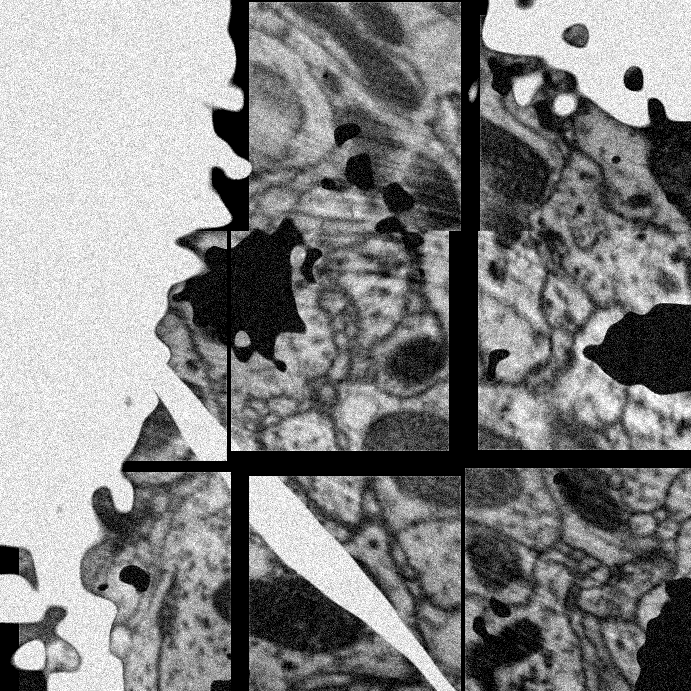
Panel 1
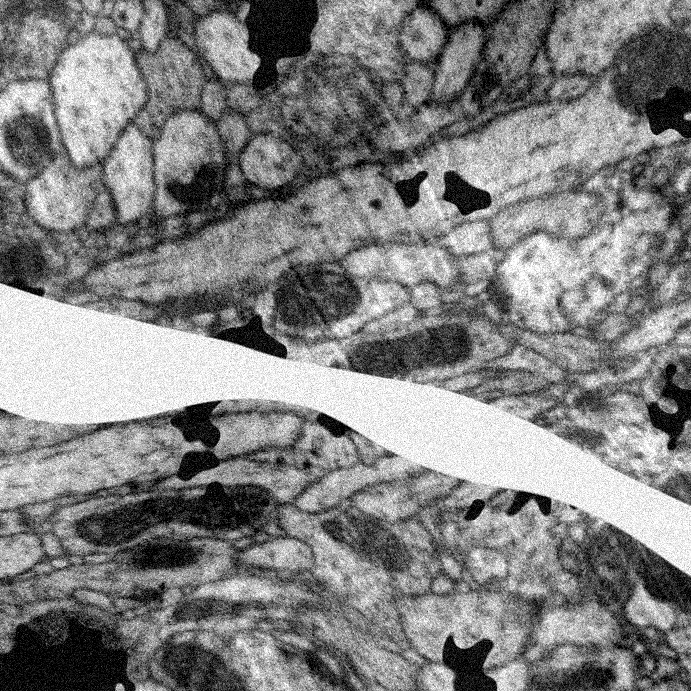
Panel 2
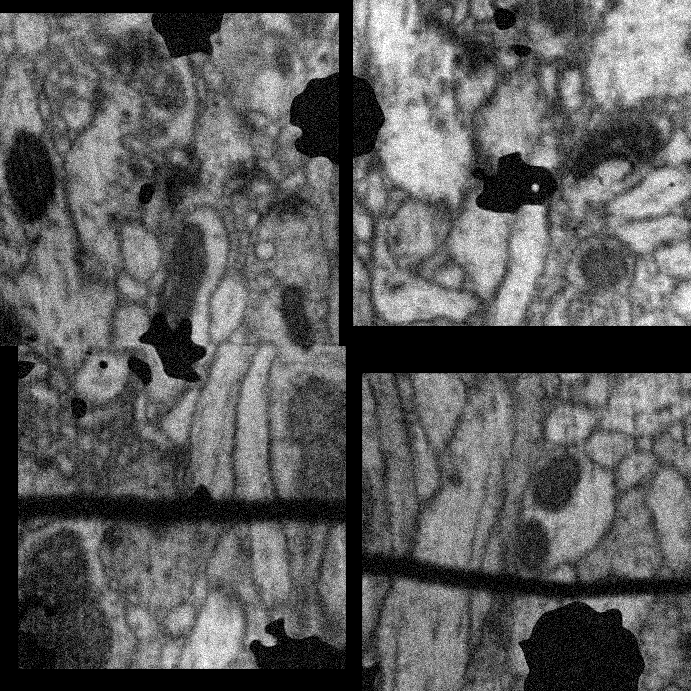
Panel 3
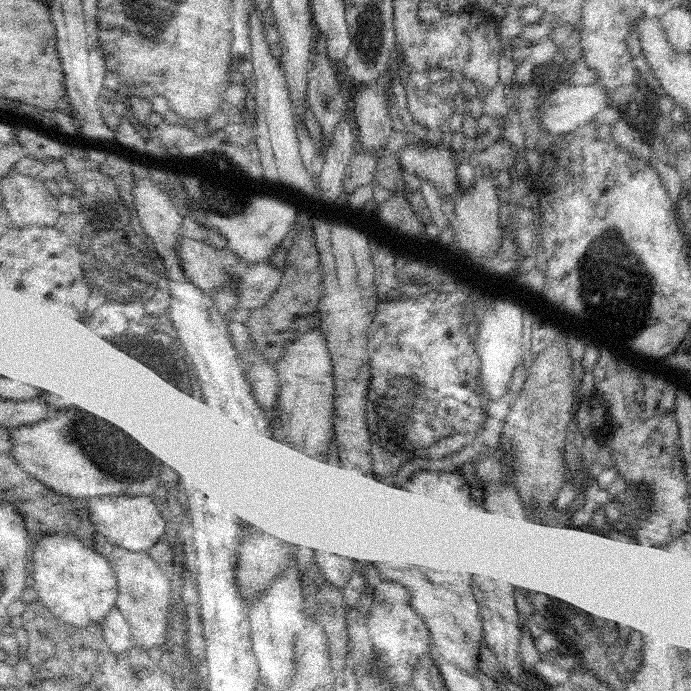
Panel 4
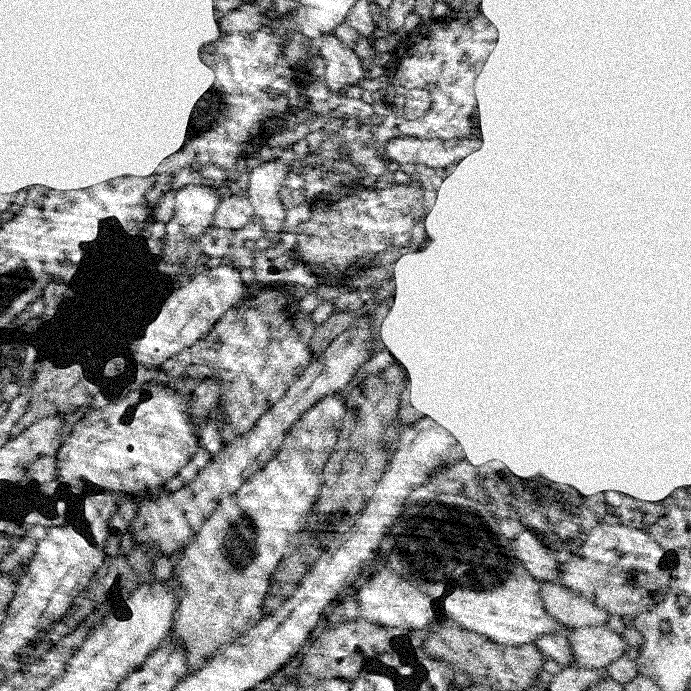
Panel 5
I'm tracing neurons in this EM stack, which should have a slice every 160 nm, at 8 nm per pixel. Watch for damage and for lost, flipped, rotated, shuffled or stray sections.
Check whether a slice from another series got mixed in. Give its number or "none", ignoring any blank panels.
1

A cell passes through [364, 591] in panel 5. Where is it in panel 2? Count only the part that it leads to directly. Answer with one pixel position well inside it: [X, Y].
[128, 177]

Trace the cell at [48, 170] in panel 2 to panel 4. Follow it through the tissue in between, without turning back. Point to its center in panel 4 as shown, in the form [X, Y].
[145, 592]

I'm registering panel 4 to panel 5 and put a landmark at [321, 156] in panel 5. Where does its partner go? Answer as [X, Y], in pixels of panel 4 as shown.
[491, 243]

